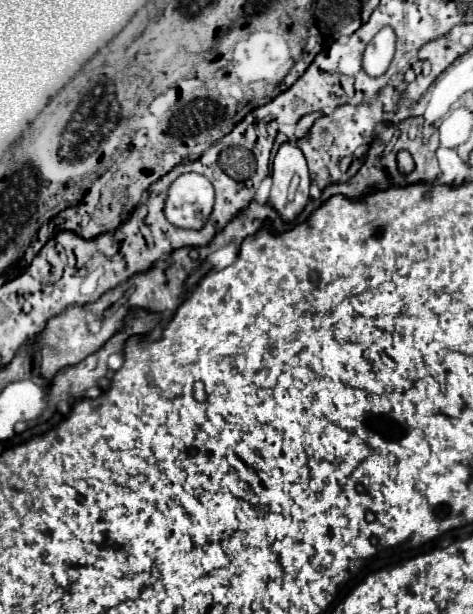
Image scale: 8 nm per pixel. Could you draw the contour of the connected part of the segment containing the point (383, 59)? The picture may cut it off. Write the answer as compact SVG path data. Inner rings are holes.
M382 28L374 36L374 40L370 40L362 56L362 66L370 76L380 76L386 72L394 56L394 42L396 42L396 36L392 28Z

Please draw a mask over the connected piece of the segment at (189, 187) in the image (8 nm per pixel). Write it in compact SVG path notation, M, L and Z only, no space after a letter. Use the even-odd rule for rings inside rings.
M186 172L170 184L164 214L178 228L202 228L212 206L214 186L210 180L198 172Z

